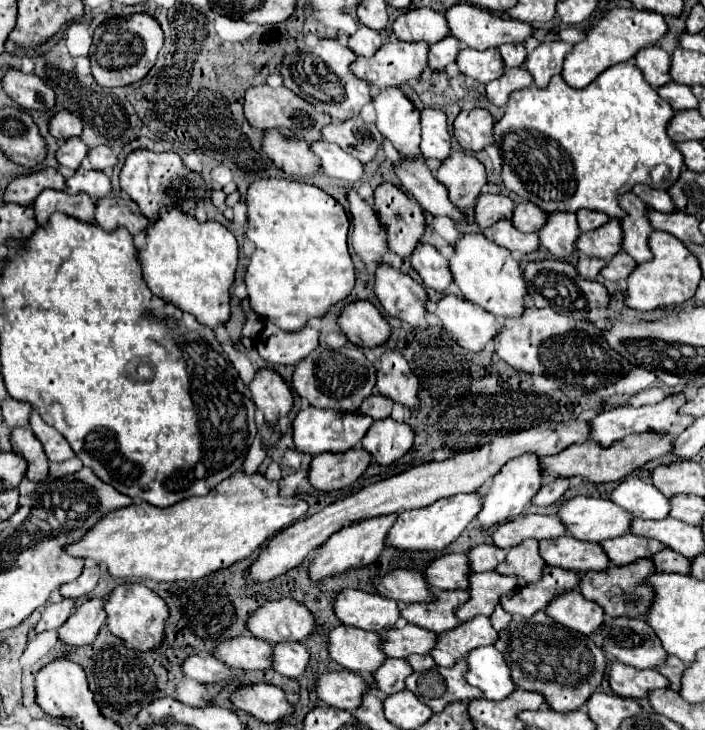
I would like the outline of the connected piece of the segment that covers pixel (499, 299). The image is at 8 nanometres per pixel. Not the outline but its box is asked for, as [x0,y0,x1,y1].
[448,234,526,318]

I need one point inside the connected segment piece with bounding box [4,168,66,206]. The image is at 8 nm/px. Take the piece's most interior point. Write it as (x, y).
(23, 189)

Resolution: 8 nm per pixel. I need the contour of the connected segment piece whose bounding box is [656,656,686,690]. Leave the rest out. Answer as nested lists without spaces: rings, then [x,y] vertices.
[[[668,656],[668,658],[664,660],[664,664],[658,666],[656,670],[662,672],[662,676],[666,676],[666,678],[670,680],[670,686],[668,686],[668,688],[674,690],[674,684],[680,682],[680,676],[682,676],[684,668],[686,668],[686,664],[684,664],[682,660],[676,660],[674,656]]]

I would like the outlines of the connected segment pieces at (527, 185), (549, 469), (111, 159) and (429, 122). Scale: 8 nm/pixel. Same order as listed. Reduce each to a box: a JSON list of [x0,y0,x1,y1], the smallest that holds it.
[[494,62,684,218],[542,432,674,482],[88,146,118,172],[420,108,450,160]]

